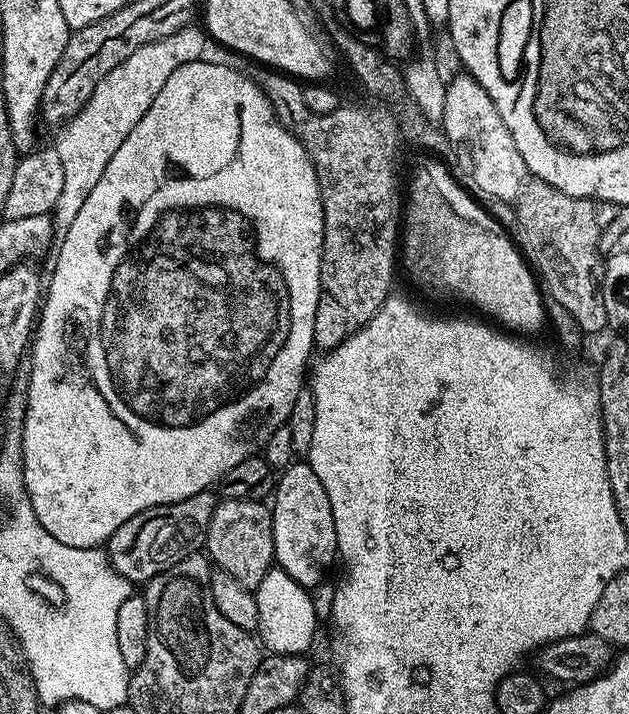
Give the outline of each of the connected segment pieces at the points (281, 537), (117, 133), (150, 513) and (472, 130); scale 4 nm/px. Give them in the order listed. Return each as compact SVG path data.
M293 462L279 473L274 495L270 500L272 510L272 529L274 530L275 563L307 590L314 589L315 584L324 580L328 567L337 563L336 531L334 530L334 514L330 511L330 498L326 498L326 490L322 482L318 482L318 474L306 462Z
M190 23L166 38L138 46L138 50L134 50L126 62L118 62L118 66L114 66L114 70L110 70L110 74L106 74L98 86L94 86L94 94L90 94L86 106L82 106L80 113L57 131L60 133L56 136L54 147L58 158L62 158L63 181L62 194L58 194L58 202L50 213L53 245L63 243L66 230L70 230L70 222L74 222L82 202L86 202L98 178L102 178L106 162L114 158L114 153L122 142L126 142L130 130L142 122L142 114L150 110L150 102L158 98L158 90L166 86L166 78L170 78L178 66L186 66L186 62L194 62L205 55L204 40L205 29Z
M205 490L182 502L148 508L122 522L122 526L118 526L118 530L114 530L106 542L106 553L112 569L127 580L147 582L153 580L159 572L165 572L170 566L182 562L182 558L199 553L217 503L217 493Z
M458 75L447 85L442 131L453 145L460 147L461 144L468 151L471 187L481 197L489 196L492 200L519 200L529 183L530 173L518 146L514 146L514 134L506 130L506 122L502 122L502 114L498 114L498 106L494 106L490 94L482 90L473 76Z

